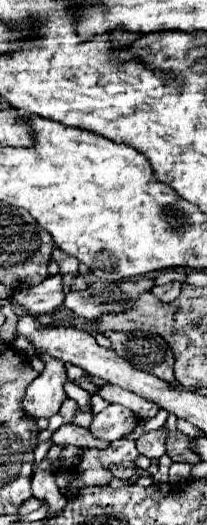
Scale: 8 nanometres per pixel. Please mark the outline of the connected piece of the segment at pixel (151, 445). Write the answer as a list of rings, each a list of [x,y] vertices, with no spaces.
[[[159,428],[143,434],[135,444],[139,448],[139,454],[147,458],[161,458],[165,454],[165,440],[167,440],[167,430]]]

